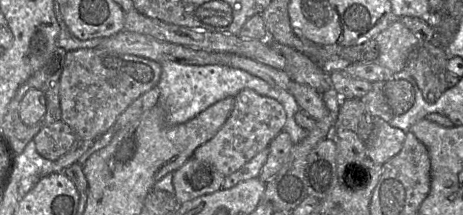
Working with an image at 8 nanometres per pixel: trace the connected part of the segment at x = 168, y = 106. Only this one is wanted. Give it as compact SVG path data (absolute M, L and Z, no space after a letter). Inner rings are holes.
M164 61L160 64L162 72L157 84L159 89L158 104L165 112L165 120L168 125L184 123L215 102L229 96L235 97L241 90L249 88L261 95L274 98L283 105L286 112L286 123L283 130L289 134L293 143L300 142L307 135L308 131L299 126L294 119L295 113L300 107L289 90L273 87L262 78L229 65L193 65L174 61Z

